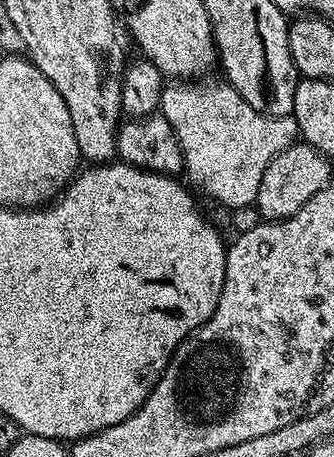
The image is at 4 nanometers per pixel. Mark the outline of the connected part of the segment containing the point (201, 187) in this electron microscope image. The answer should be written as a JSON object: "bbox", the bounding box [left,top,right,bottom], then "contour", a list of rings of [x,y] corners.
{"bbox":[160,79,299,211],"contour":[[[182,79],[177,83],[167,84],[162,90],[160,112],[164,119],[168,119],[182,148],[185,176],[190,176],[189,184],[199,194],[207,193],[212,200],[227,205],[227,210],[230,211],[254,205],[265,168],[274,157],[299,140],[298,124],[292,115],[265,117],[263,113],[253,109],[225,80],[206,80],[210,79]]]}

